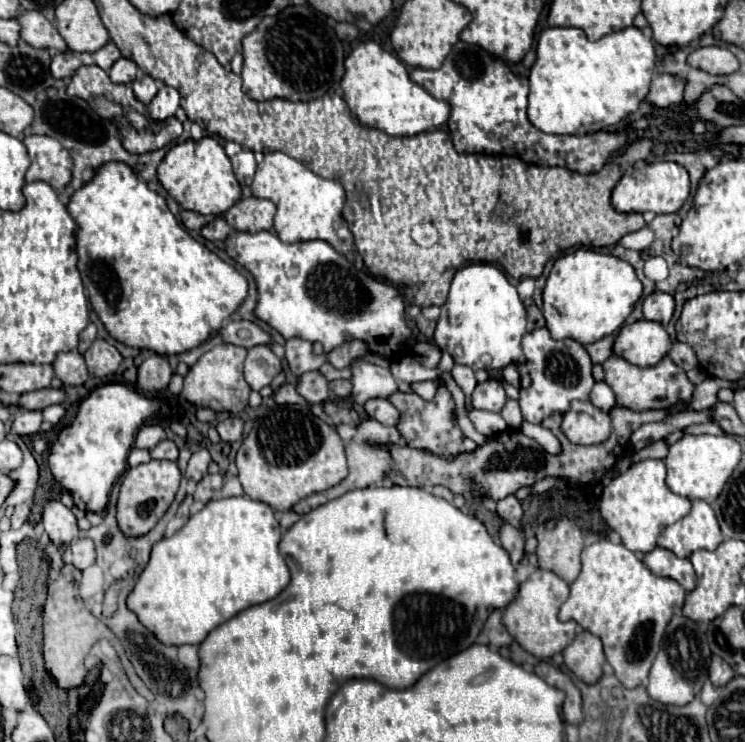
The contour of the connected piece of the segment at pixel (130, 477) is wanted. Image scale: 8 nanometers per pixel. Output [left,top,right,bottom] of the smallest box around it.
[117,460,181,538]

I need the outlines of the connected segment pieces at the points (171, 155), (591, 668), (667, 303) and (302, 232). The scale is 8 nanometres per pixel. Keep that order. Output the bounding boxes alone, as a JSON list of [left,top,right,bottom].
[[157,136,241,216],[563,630,605,684],[643,292,675,326],[250,152,353,254]]

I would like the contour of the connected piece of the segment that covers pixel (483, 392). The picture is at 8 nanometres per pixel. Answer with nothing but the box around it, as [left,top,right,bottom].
[473,380,507,412]

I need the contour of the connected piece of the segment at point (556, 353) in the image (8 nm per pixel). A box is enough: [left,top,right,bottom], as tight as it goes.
[517,328,595,424]

